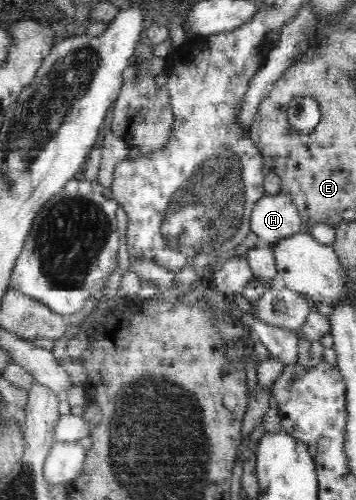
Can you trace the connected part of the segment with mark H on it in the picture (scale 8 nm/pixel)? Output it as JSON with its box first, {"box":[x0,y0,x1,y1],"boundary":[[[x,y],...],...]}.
{"box":[251,191,302,246],"boundary":[[[281,191],[274,195],[265,193],[251,213],[251,231],[261,243],[270,246],[298,234],[302,223],[298,208]]]}

